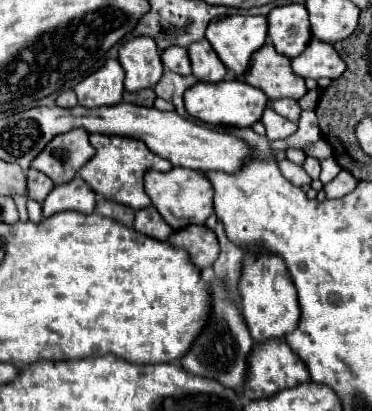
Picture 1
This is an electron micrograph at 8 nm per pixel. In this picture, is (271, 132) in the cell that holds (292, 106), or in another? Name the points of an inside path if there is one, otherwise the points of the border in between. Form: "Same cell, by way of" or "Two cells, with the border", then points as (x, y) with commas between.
Two cells, with the border (267, 108), (272, 108), (274, 111), (276, 111), (276, 113), (286, 116), (288, 119), (291, 119), (292, 121), (298, 122)

